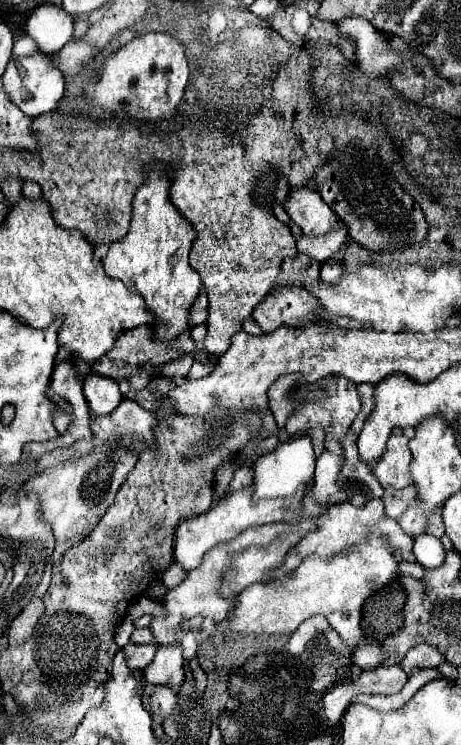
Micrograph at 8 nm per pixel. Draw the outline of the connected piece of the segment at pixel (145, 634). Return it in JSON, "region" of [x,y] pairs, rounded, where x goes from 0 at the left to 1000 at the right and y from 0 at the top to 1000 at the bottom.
{"region":[[[295,843],[291,848],[286,848],[286,856],[282,856],[291,864],[338,864],[338,859],[334,859],[334,851],[330,851],[330,846],[325,843]]]}

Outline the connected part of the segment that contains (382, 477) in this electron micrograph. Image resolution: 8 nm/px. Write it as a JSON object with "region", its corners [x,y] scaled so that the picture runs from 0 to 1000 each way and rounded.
{"region":[[[850,583],[833,612],[824,615],[824,620],[807,634],[833,655],[872,658],[894,650],[889,620],[894,620],[894,607],[885,601],[885,588],[872,583]]]}

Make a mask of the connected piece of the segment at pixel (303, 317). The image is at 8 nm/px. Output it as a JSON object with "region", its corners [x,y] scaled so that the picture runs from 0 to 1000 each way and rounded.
{"region":[[[599,387],[555,413],[547,427],[573,446],[603,438],[664,438],[698,430],[698,411],[659,387]]]}

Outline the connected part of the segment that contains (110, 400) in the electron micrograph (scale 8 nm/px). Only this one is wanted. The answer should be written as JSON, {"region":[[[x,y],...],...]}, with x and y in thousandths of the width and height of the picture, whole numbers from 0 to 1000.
{"region":[[[208,502],[187,507],[182,532],[191,537],[195,553],[208,558],[239,556],[265,540],[265,529],[260,529],[252,510],[234,510],[234,507],[208,505]]]}

